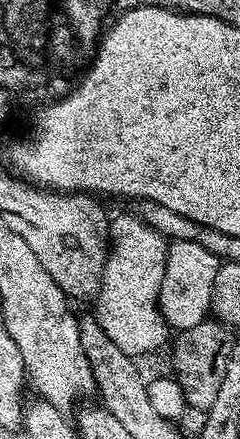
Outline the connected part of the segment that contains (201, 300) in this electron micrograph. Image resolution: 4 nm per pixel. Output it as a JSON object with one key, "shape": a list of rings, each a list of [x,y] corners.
{"shape":[[[170,241],[167,244],[164,279],[158,288],[158,314],[171,330],[196,327],[196,323],[207,320],[212,301],[212,283],[216,281],[219,264],[219,257],[195,241]]]}

